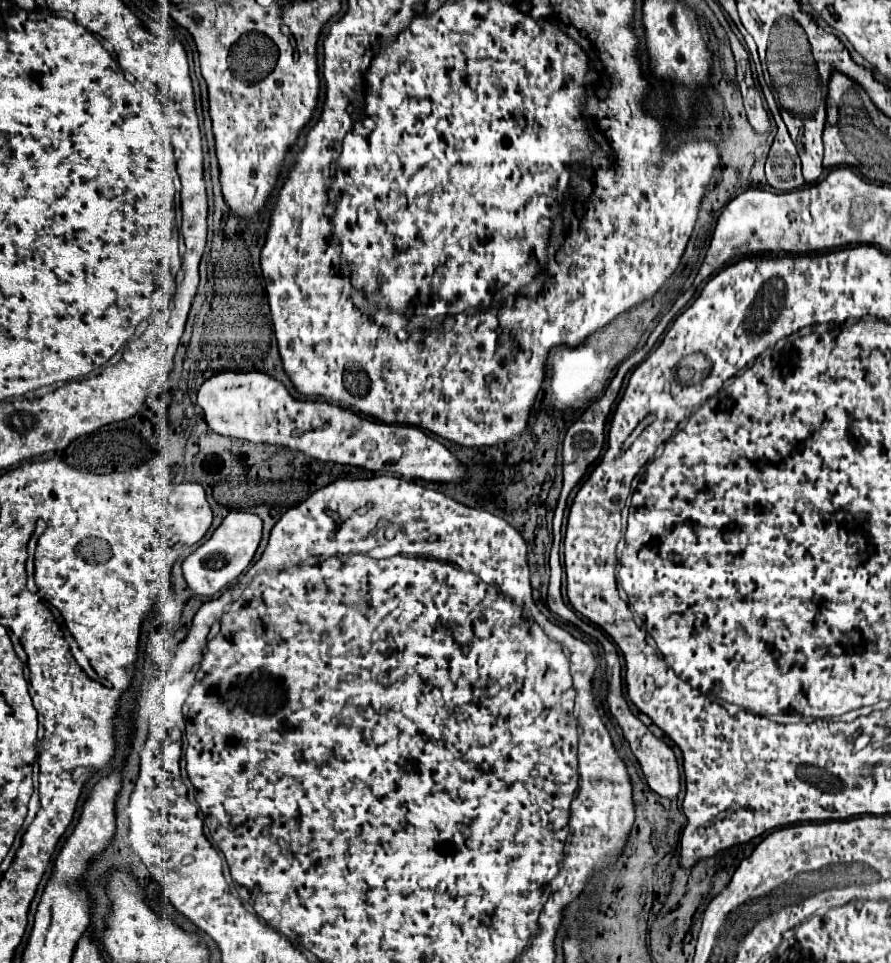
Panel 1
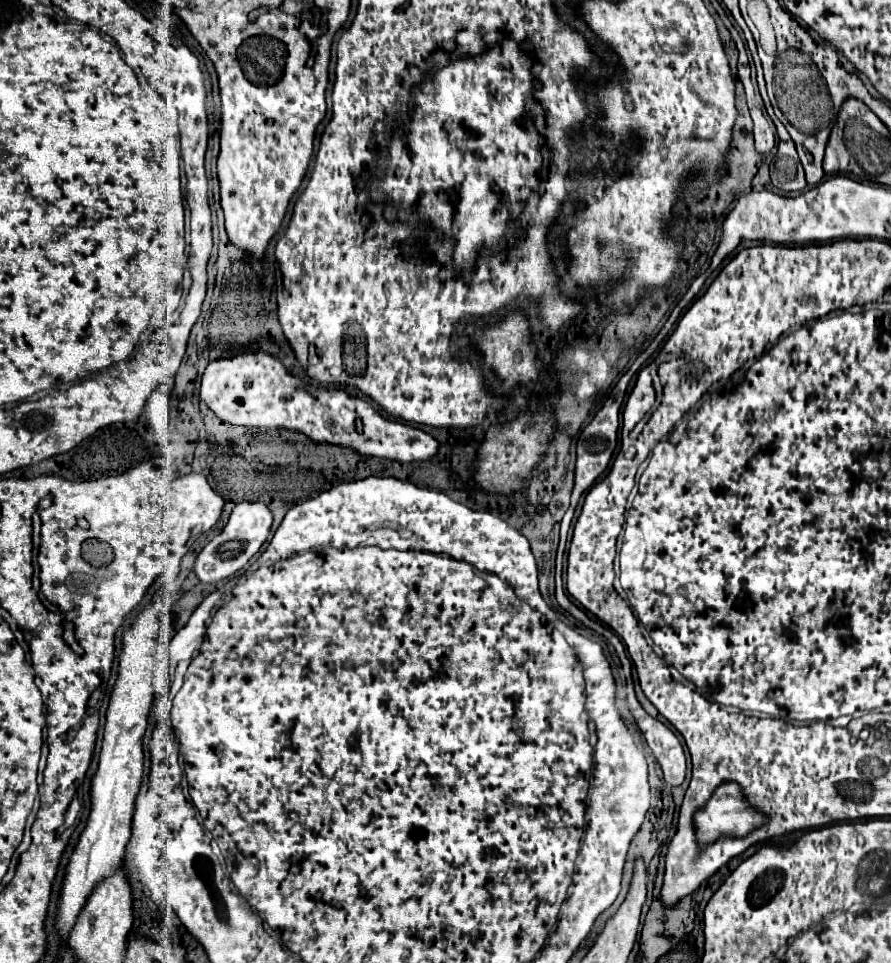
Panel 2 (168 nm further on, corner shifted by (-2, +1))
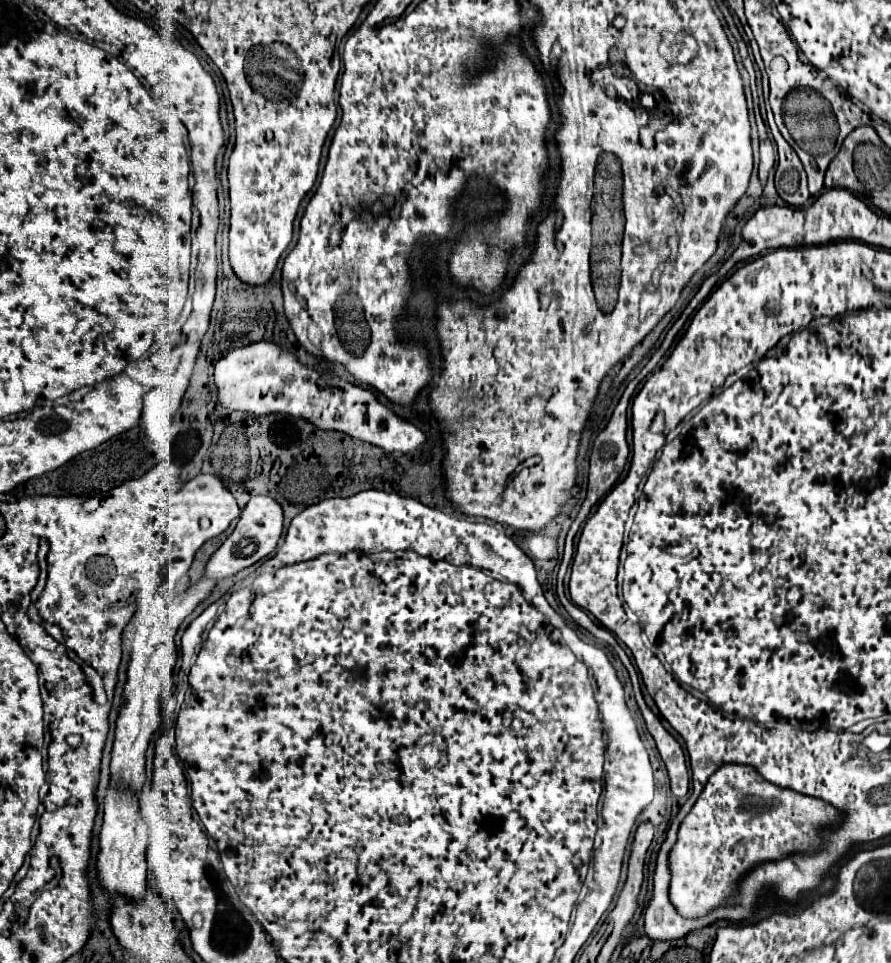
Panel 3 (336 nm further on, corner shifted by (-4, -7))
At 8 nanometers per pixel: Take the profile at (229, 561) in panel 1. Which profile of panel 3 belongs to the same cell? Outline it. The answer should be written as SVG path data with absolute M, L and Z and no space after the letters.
M255 496L249 500L249 504L243 508L241 518L233 530L233 534L219 546L219 550L211 556L207 568L205 568L205 576L215 578L215 580L223 580L227 576L237 574L243 568L249 568L251 564L263 560L265 556L269 556L283 532L283 508L281 504L271 498L271 496Z

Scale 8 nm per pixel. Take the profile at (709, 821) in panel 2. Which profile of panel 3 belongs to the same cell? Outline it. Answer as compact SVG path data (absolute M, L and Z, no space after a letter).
M741 764L721 766L705 784L691 812L679 826L677 842L669 852L669 902L681 916L701 918L735 898L737 884L757 864L783 860L801 848L809 848L821 836L821 824L829 824L837 808L821 804L813 796L777 788L757 776L755 768Z

